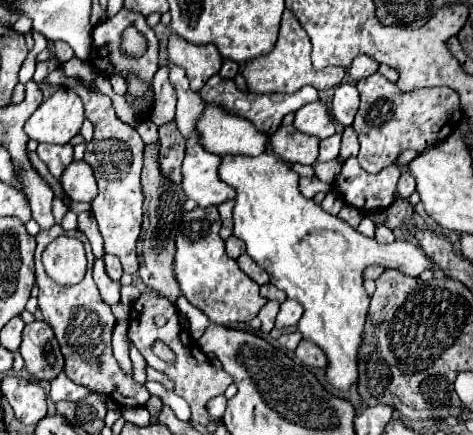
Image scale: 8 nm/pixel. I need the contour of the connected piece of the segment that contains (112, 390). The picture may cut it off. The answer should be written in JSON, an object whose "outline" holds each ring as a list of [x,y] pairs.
{"outline":[[[58,224],[52,226],[50,230],[40,230],[36,238],[36,250],[35,250],[35,272],[36,272],[36,284],[40,288],[40,294],[38,294],[38,304],[40,304],[40,310],[44,314],[44,322],[48,322],[56,334],[56,340],[62,348],[62,354],[64,354],[64,374],[80,384],[80,386],[86,386],[94,392],[102,392],[106,396],[110,396],[120,408],[138,408],[138,406],[146,406],[148,398],[150,398],[150,392],[132,380],[132,376],[124,374],[122,368],[118,366],[116,358],[112,356],[112,344],[110,344],[110,338],[112,338],[112,328],[116,324],[116,318],[112,316],[110,312],[110,306],[104,304],[104,300],[100,300],[100,294],[96,292],[96,284],[92,276],[92,264],[94,264],[94,254],[92,254],[91,245],[88,244],[86,236],[78,230],[78,238],[84,242],[86,257],[87,257],[87,270],[86,274],[78,284],[78,286],[58,286],[52,278],[48,278],[48,274],[44,272],[44,266],[42,266],[42,250],[58,236],[64,236],[66,230],[62,230]]]}

